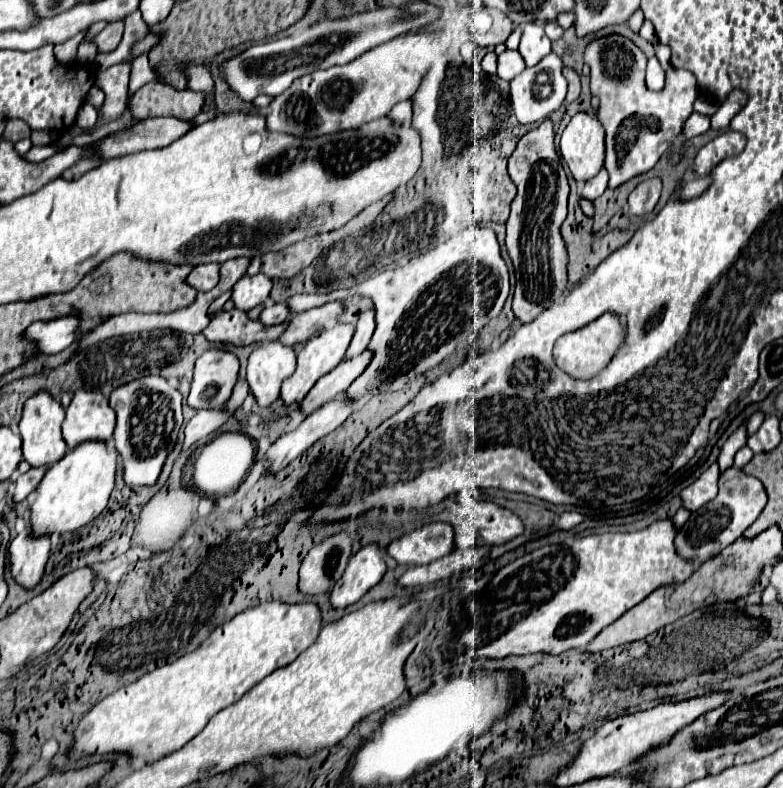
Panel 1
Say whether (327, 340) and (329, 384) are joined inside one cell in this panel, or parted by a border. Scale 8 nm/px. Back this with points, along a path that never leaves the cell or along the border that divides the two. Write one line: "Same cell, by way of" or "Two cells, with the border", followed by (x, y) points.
Two cells, with the border (300, 404), (308, 395), (310, 389), (318, 382), (318, 379), (330, 373), (345, 358)

